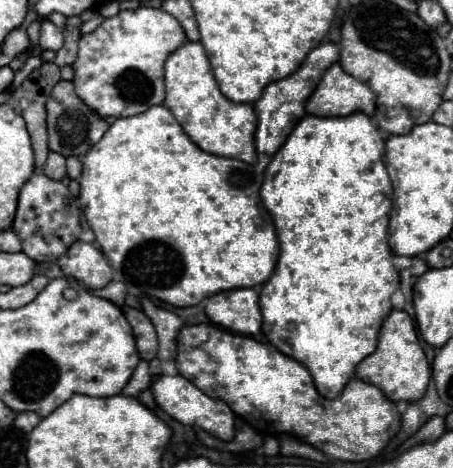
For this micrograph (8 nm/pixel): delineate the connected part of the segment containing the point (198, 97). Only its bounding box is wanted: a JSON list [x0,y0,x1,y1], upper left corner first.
[163,41,257,163]

